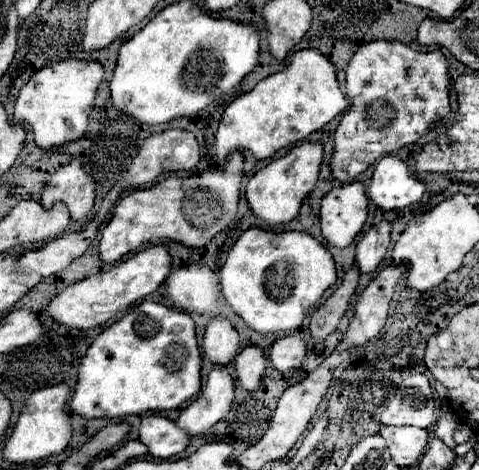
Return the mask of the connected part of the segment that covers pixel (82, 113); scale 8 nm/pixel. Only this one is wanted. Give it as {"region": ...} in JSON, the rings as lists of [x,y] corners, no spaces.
{"region":[[[68,57],[60,63],[46,65],[36,71],[20,89],[14,105],[14,121],[26,123],[32,129],[36,145],[42,149],[80,139],[80,135],[84,135],[84,129],[88,127],[88,115],[92,111],[96,89],[102,83],[102,77],[104,67],[98,61]]]}

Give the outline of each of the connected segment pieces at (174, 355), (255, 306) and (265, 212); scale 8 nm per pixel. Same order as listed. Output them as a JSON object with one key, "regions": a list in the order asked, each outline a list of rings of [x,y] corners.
{"regions":[[[[142,301],[88,347],[78,373],[72,409],[82,417],[124,417],[144,411],[168,411],[198,395],[202,355],[192,317],[154,301]]],[[[260,227],[246,229],[228,253],[220,271],[222,293],[230,307],[258,333],[296,331],[308,309],[322,293],[336,283],[332,253],[324,243],[302,231],[266,231]]],[[[302,143],[292,147],[284,157],[278,157],[270,165],[260,169],[248,181],[248,187],[246,187],[246,199],[254,215],[258,215],[268,225],[290,223],[298,215],[302,199],[314,191],[322,161],[324,161],[322,143]]]]}

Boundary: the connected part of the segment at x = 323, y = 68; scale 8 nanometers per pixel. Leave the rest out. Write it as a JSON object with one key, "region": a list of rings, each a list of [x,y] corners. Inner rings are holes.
{"region":[[[318,49],[296,51],[286,69],[268,75],[252,91],[236,97],[226,107],[216,131],[218,159],[224,163],[234,151],[250,151],[256,159],[268,159],[278,149],[302,141],[310,133],[322,129],[346,107],[348,99],[340,91],[332,61]]]}

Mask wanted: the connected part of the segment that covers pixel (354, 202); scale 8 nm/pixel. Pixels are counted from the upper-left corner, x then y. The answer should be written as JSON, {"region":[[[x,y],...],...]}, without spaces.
{"region":[[[346,183],[328,191],[320,207],[324,239],[334,247],[348,247],[362,231],[368,217],[364,183]]]}

